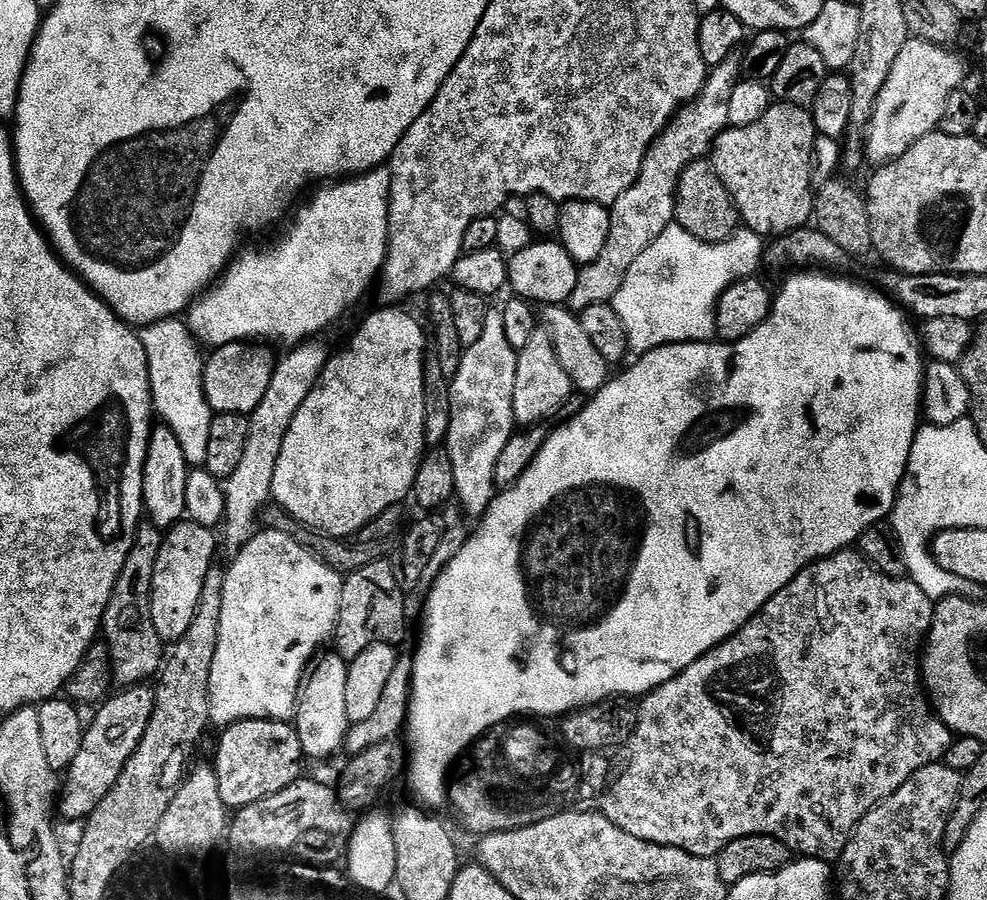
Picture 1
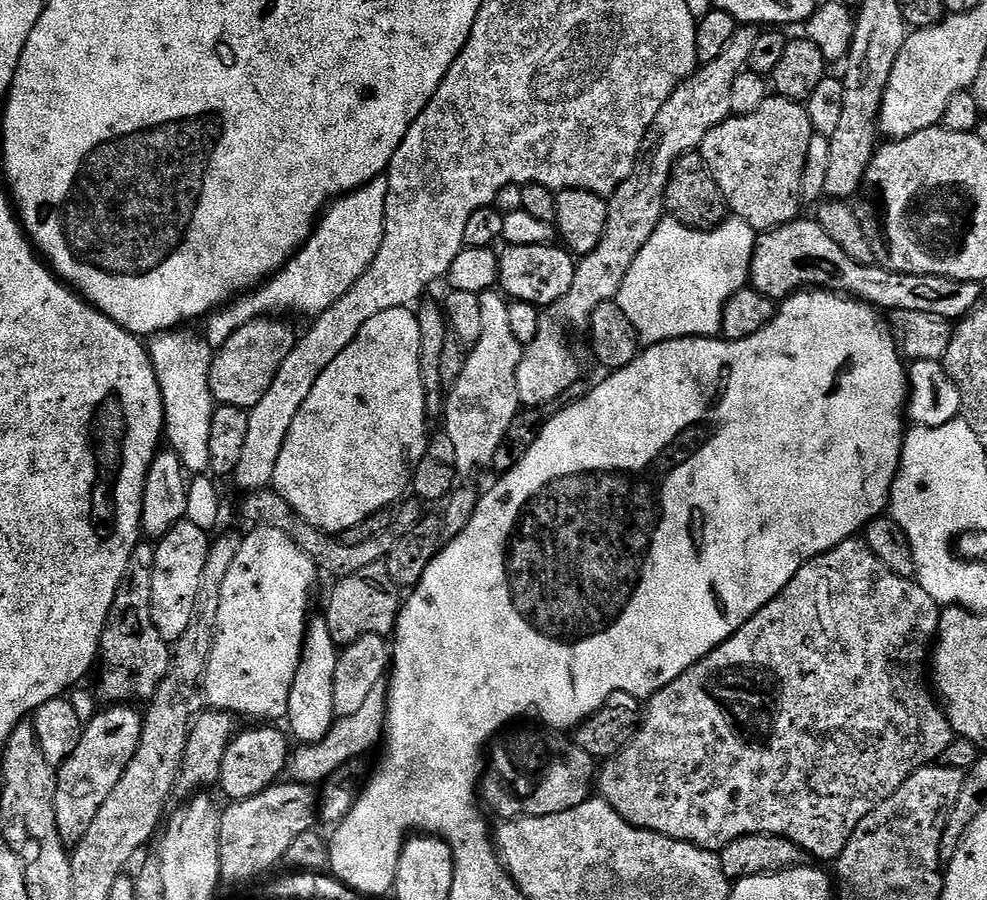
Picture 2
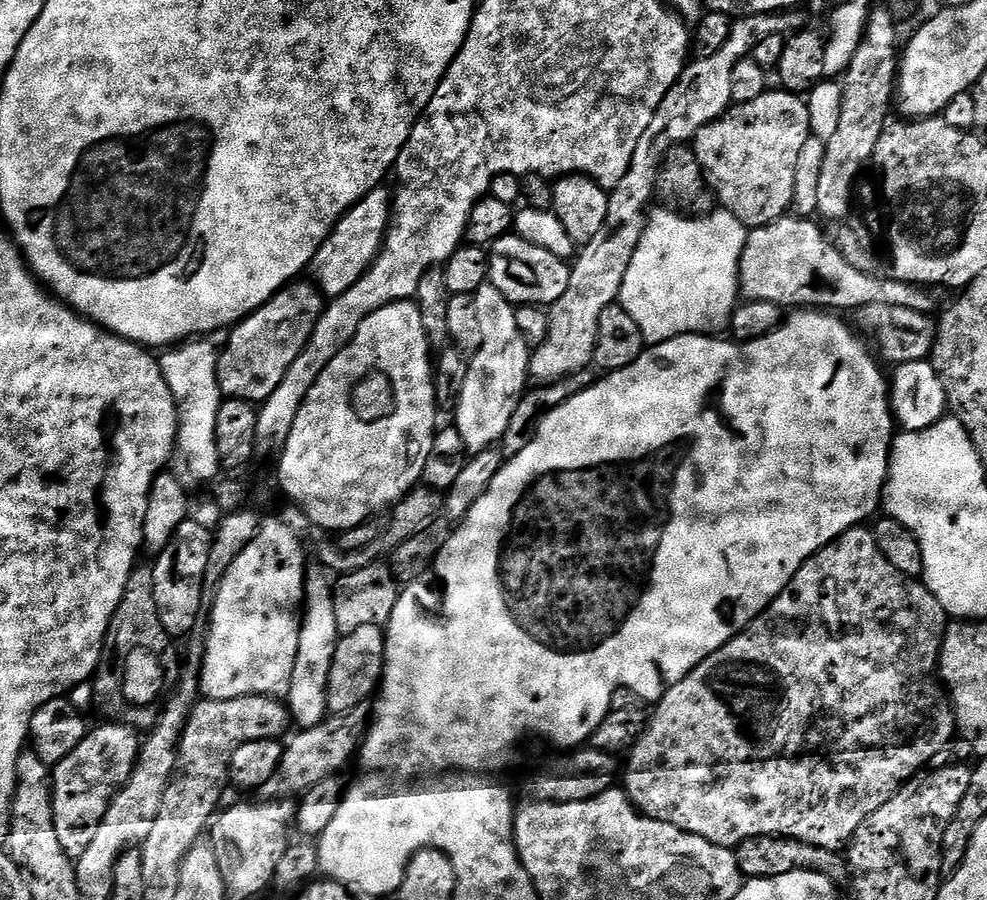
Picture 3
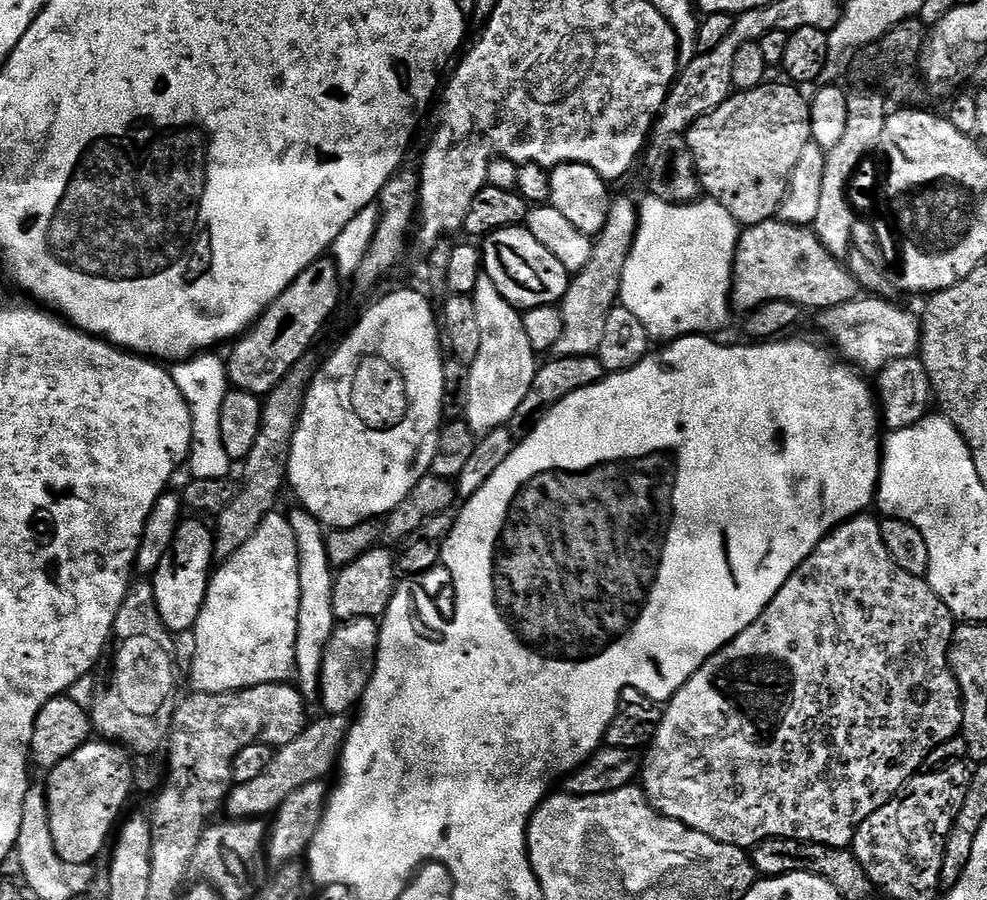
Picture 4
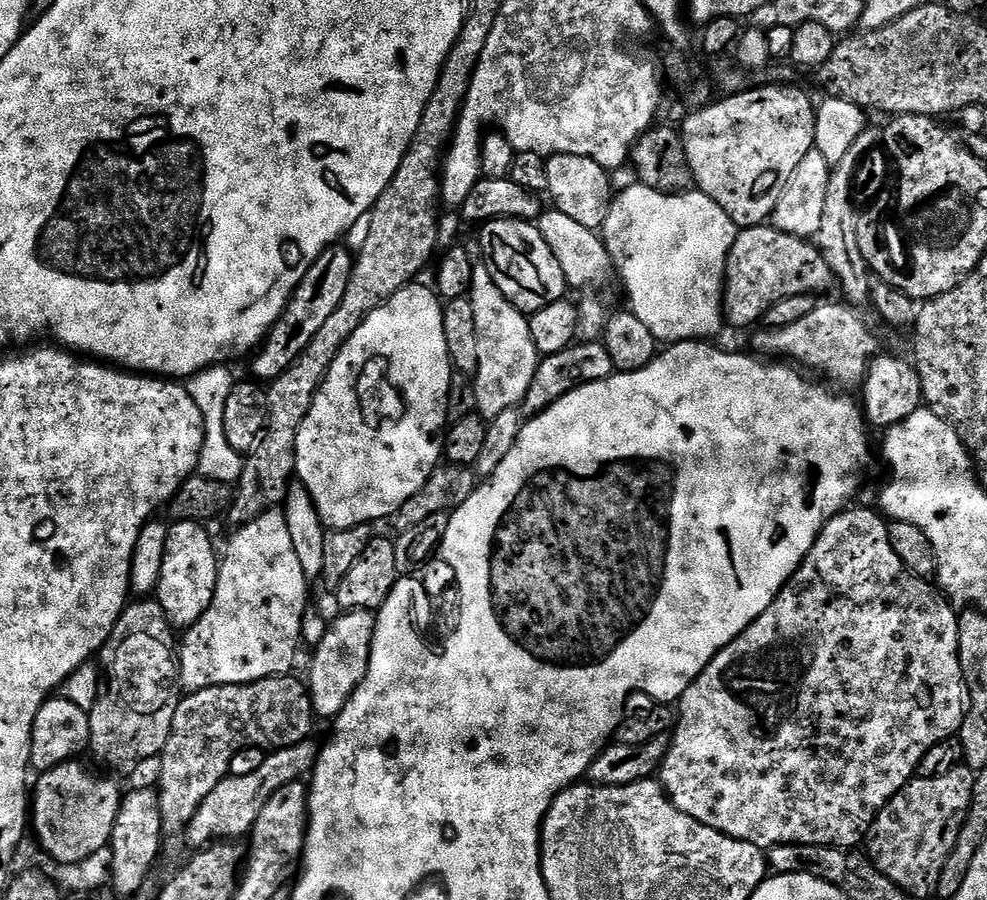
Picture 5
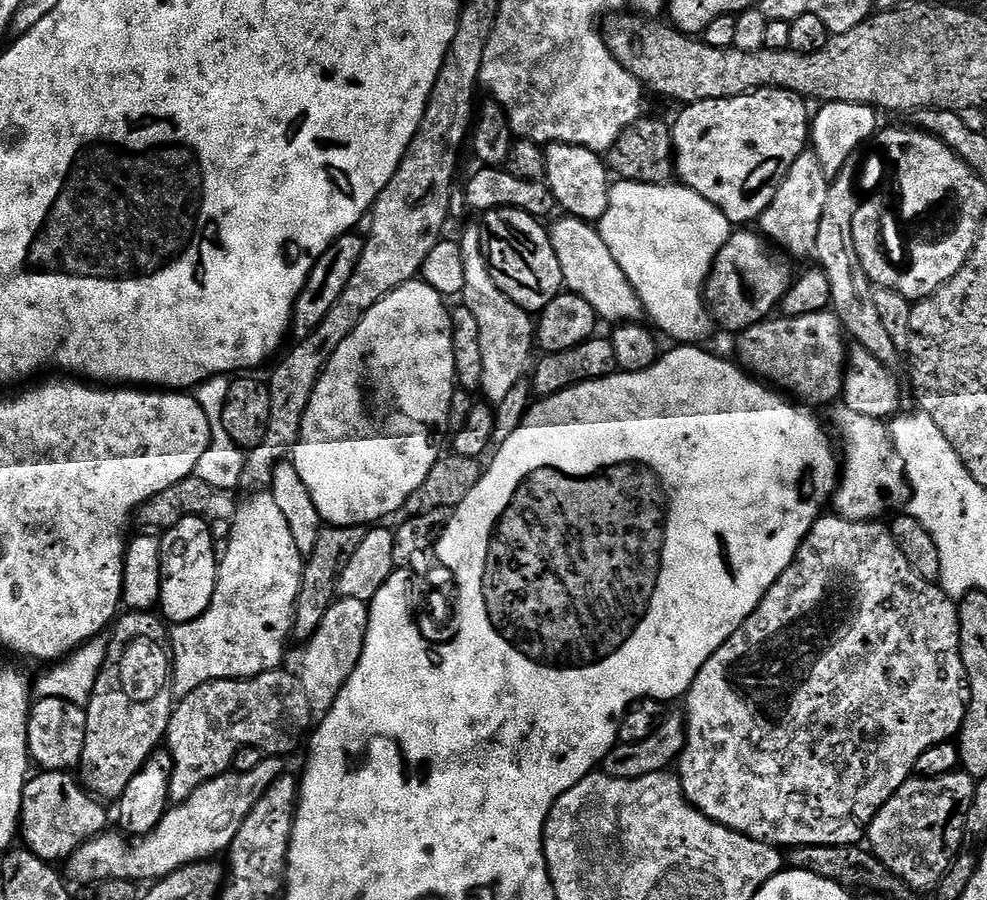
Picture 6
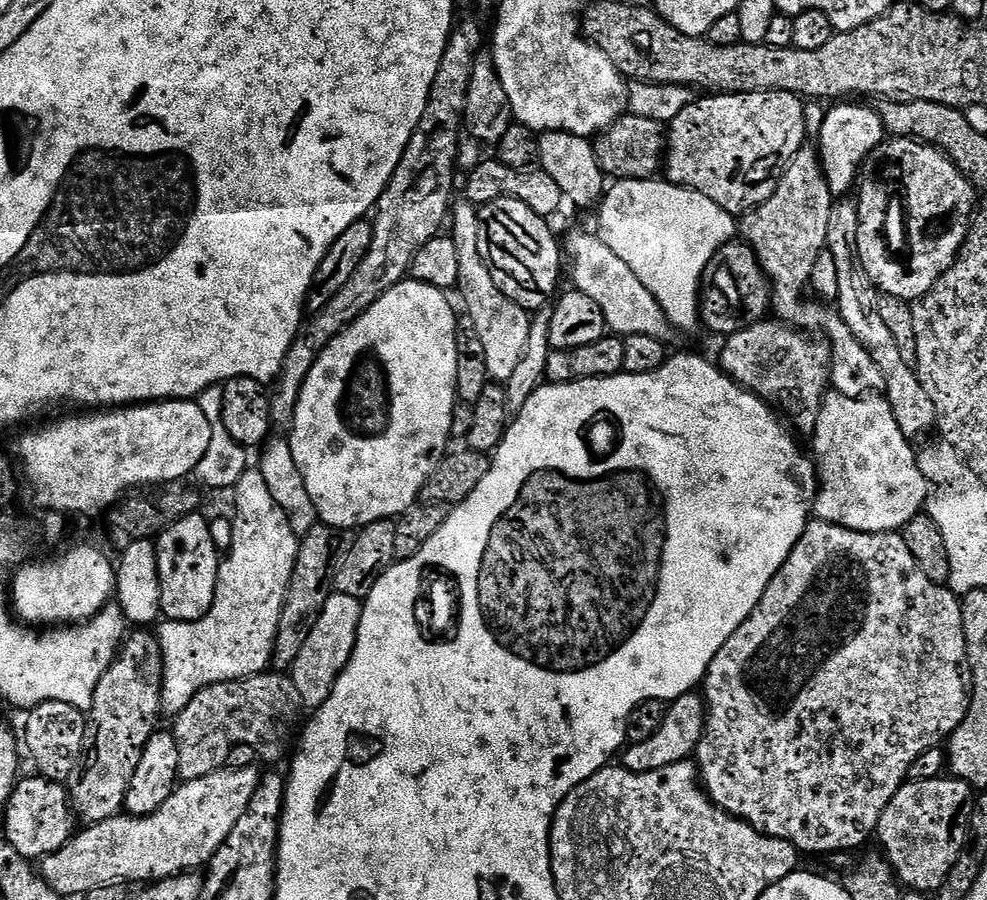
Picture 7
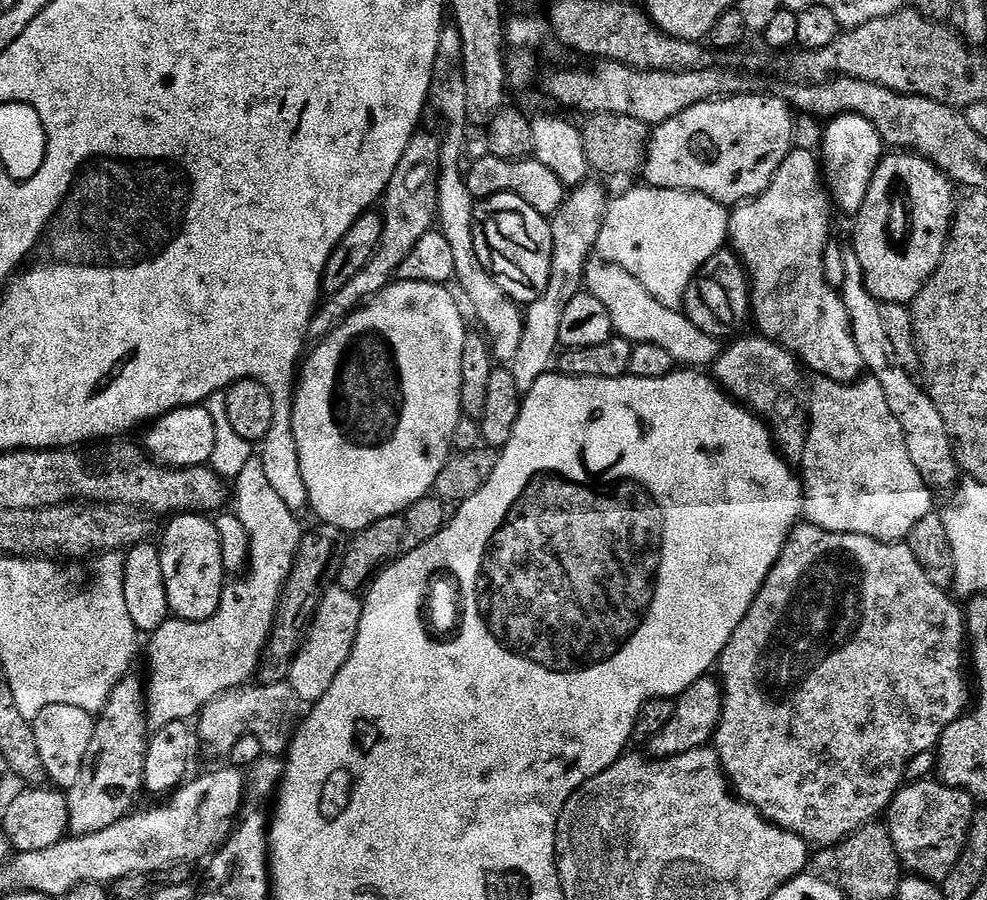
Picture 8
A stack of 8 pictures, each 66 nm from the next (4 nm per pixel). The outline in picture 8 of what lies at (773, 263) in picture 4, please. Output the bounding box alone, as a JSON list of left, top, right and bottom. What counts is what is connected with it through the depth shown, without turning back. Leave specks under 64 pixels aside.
[682,250,750,338]

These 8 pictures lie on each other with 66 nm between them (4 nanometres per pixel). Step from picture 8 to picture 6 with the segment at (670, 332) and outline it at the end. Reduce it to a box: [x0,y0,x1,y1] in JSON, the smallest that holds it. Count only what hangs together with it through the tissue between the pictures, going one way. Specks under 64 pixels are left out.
[548,215,646,325]

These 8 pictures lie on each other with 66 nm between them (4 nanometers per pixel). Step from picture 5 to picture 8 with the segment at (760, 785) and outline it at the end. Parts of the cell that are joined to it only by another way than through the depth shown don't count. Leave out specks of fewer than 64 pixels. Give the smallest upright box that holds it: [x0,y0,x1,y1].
[714,522,970,849]

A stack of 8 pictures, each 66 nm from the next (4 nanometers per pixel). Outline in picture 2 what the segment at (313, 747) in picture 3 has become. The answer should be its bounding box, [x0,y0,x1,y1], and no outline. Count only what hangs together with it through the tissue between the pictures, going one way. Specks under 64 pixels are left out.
[287,679,388,785]

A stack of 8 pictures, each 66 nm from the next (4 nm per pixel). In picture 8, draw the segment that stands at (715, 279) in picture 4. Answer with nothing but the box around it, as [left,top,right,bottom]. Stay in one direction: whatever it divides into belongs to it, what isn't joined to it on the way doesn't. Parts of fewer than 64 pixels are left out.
[595,187,730,309]

